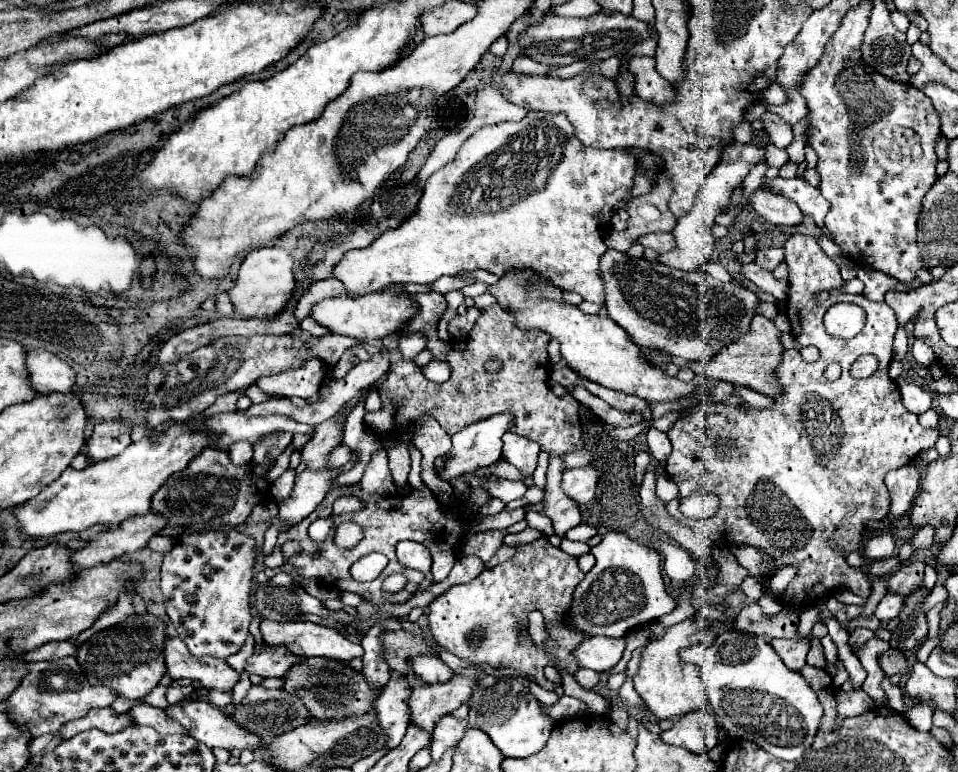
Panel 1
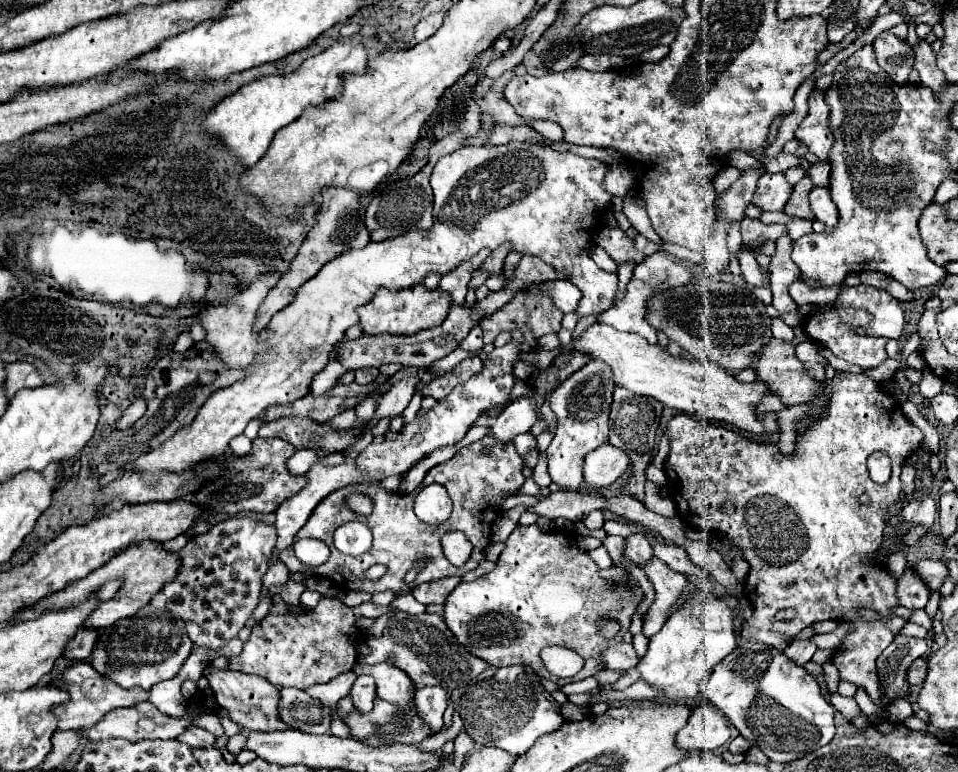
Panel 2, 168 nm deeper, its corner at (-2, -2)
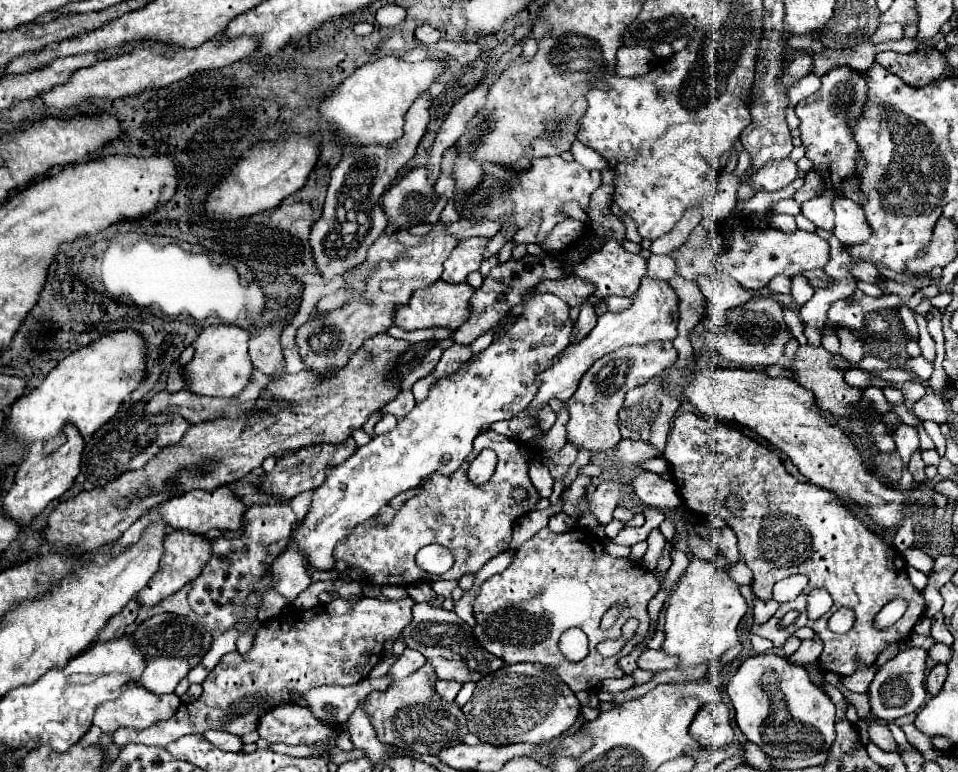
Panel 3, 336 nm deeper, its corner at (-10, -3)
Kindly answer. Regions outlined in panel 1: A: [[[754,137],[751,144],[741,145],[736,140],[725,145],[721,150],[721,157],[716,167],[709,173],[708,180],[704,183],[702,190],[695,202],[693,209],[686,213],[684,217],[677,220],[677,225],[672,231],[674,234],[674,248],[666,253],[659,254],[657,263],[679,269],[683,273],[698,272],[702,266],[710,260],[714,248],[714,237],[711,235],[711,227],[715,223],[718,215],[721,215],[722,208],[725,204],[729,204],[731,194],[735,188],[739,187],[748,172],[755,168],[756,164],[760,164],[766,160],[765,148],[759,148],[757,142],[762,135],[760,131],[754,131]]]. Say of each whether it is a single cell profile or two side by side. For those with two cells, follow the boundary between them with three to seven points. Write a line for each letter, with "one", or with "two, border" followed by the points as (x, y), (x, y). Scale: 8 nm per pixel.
A: one

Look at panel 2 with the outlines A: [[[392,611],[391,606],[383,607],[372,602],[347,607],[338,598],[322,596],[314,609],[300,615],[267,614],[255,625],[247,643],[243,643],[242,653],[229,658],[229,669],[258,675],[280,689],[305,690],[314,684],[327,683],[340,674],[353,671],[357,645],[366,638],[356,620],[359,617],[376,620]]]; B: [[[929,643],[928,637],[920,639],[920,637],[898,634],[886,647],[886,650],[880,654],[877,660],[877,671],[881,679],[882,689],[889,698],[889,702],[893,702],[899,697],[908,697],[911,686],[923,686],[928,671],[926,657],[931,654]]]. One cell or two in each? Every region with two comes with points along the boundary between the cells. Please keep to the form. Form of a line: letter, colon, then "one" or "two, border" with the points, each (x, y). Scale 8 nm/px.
A: one
B: two, border (925, 657), (916, 658), (907, 667), (905, 679), (911, 685)

